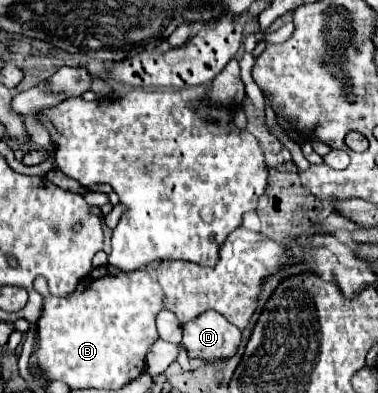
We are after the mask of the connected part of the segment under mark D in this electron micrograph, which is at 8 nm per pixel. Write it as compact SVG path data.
M206 312L188 322L184 328L182 344L188 350L190 358L202 358L204 362L230 358L240 344L240 330L226 322L222 314Z

